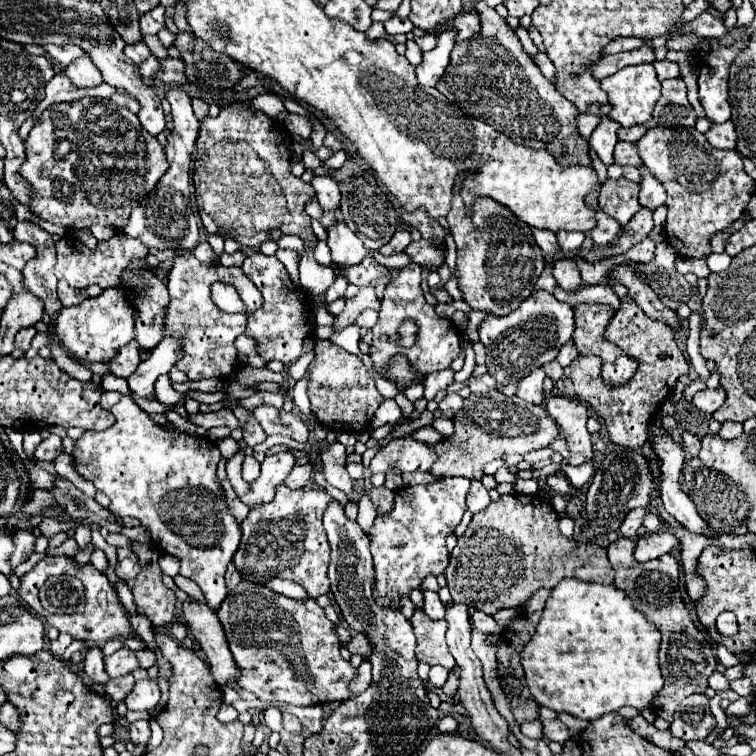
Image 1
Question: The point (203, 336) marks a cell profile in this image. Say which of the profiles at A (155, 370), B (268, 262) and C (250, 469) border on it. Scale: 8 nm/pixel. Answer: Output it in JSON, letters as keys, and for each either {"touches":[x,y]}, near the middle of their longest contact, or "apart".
{"A":{"touches":[179,348]},"B":{"touches":[259,291]},"C":"apart"}

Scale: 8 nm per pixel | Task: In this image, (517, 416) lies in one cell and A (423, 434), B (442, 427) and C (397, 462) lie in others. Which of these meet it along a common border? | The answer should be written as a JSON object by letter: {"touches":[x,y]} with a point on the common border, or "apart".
{"A":{"touches":[435,442]},"B":{"touches":[453,430]},"C":{"touches":[434,455]}}

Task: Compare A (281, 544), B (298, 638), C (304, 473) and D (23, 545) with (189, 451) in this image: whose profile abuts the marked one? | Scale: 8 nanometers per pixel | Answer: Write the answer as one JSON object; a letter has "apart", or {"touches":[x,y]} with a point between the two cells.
{"A":{"touches":[238,543]},"B":{"touches":[222,601]},"C":"apart","D":"apart"}

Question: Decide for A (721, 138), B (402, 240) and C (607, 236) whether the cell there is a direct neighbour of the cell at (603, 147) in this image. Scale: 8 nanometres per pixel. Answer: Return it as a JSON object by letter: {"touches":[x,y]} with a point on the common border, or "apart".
{"A":"apart","B":"apart","C":"apart"}

